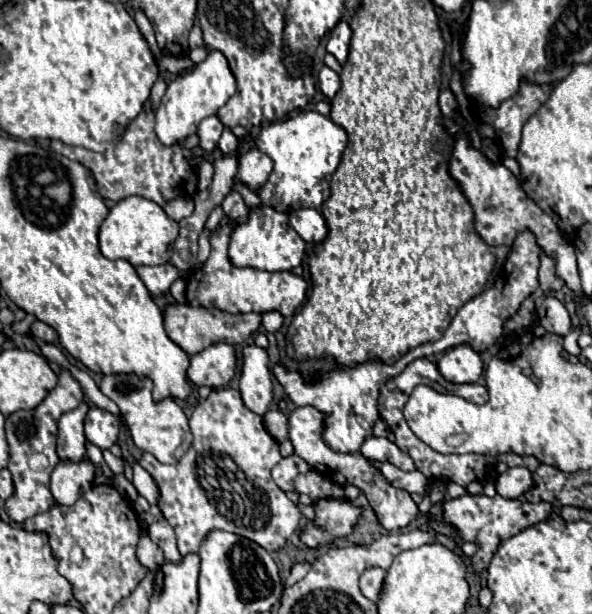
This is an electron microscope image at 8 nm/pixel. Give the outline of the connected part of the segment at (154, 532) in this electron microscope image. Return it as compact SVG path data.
M158 521L158 523L148 525L148 537L152 539L152 543L156 543L164 551L166 561L178 563L182 559L178 553L178 547L176 547L176 533L168 525L168 521Z

